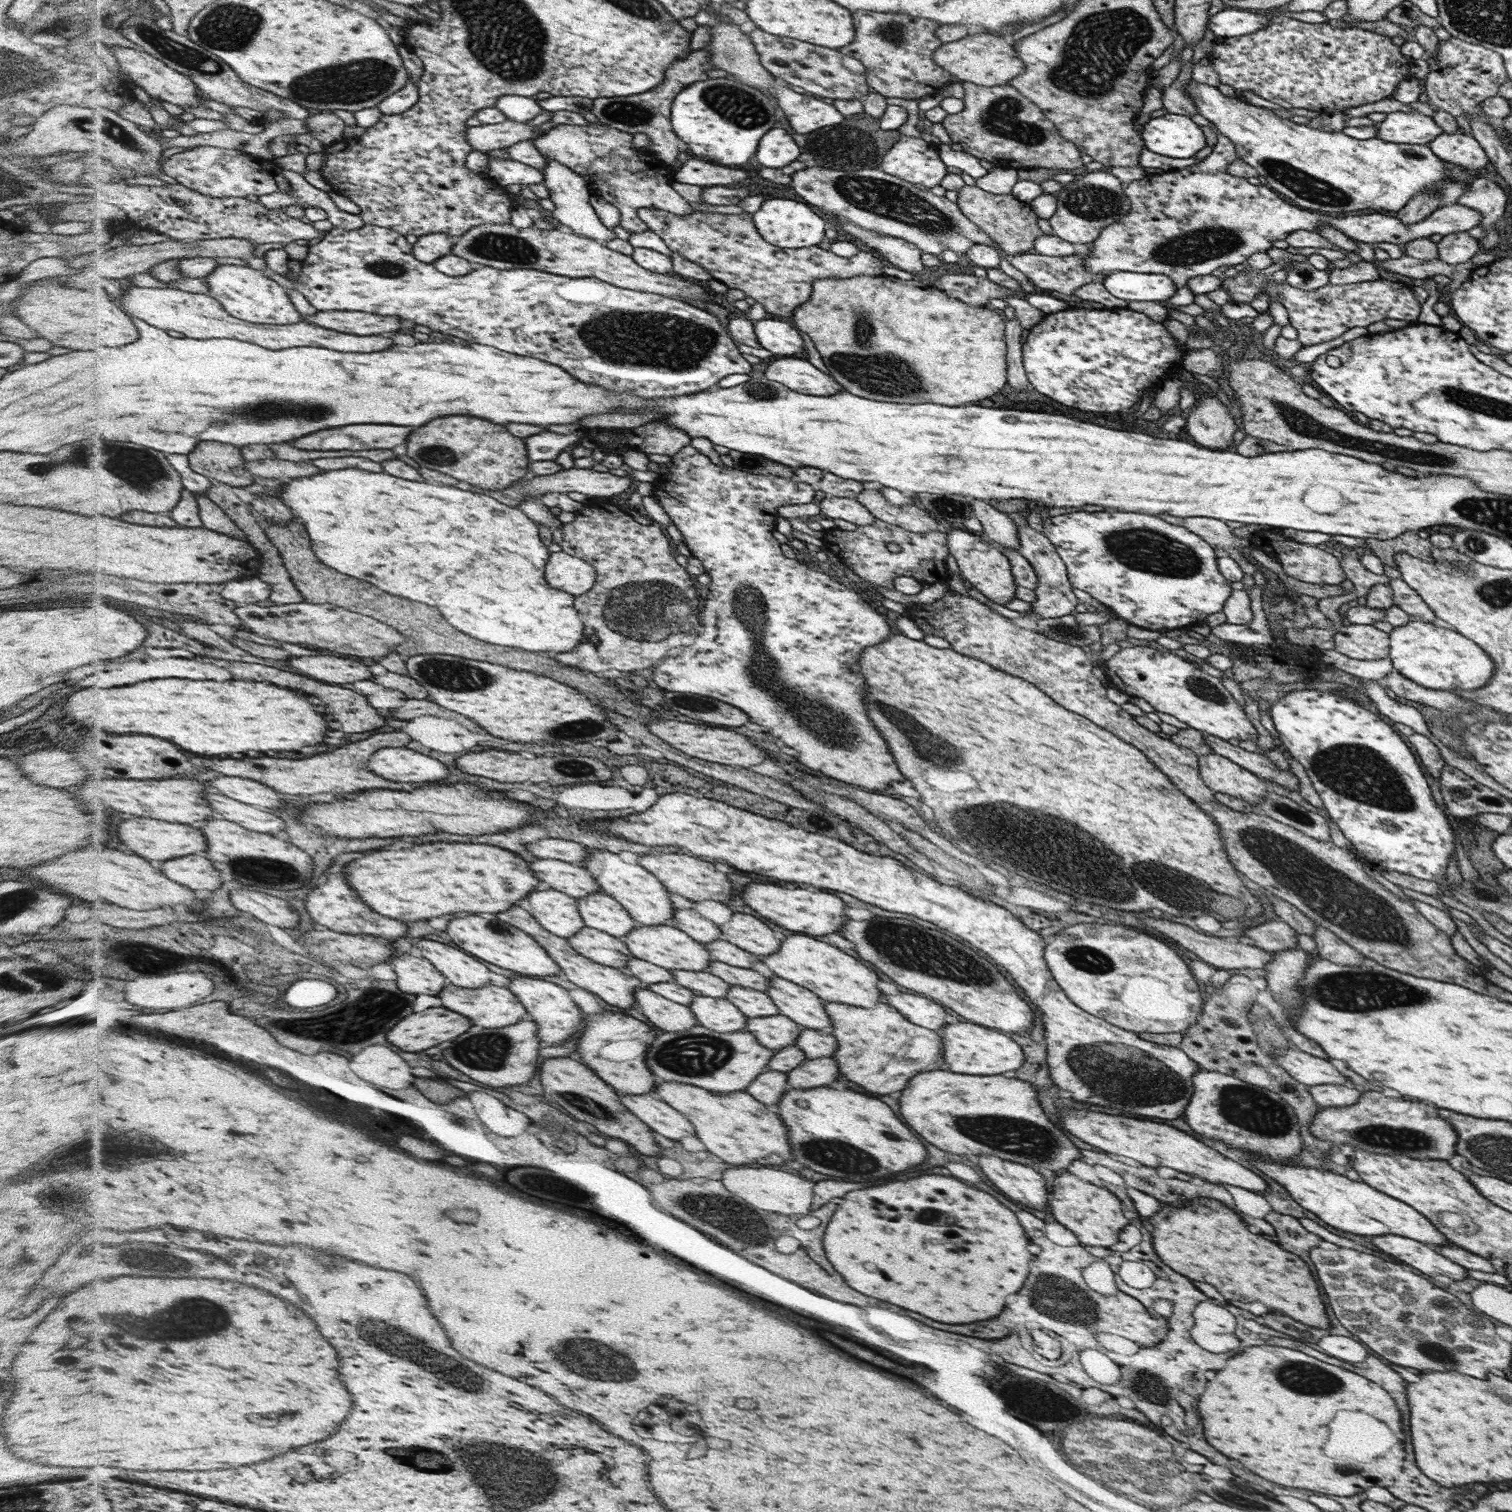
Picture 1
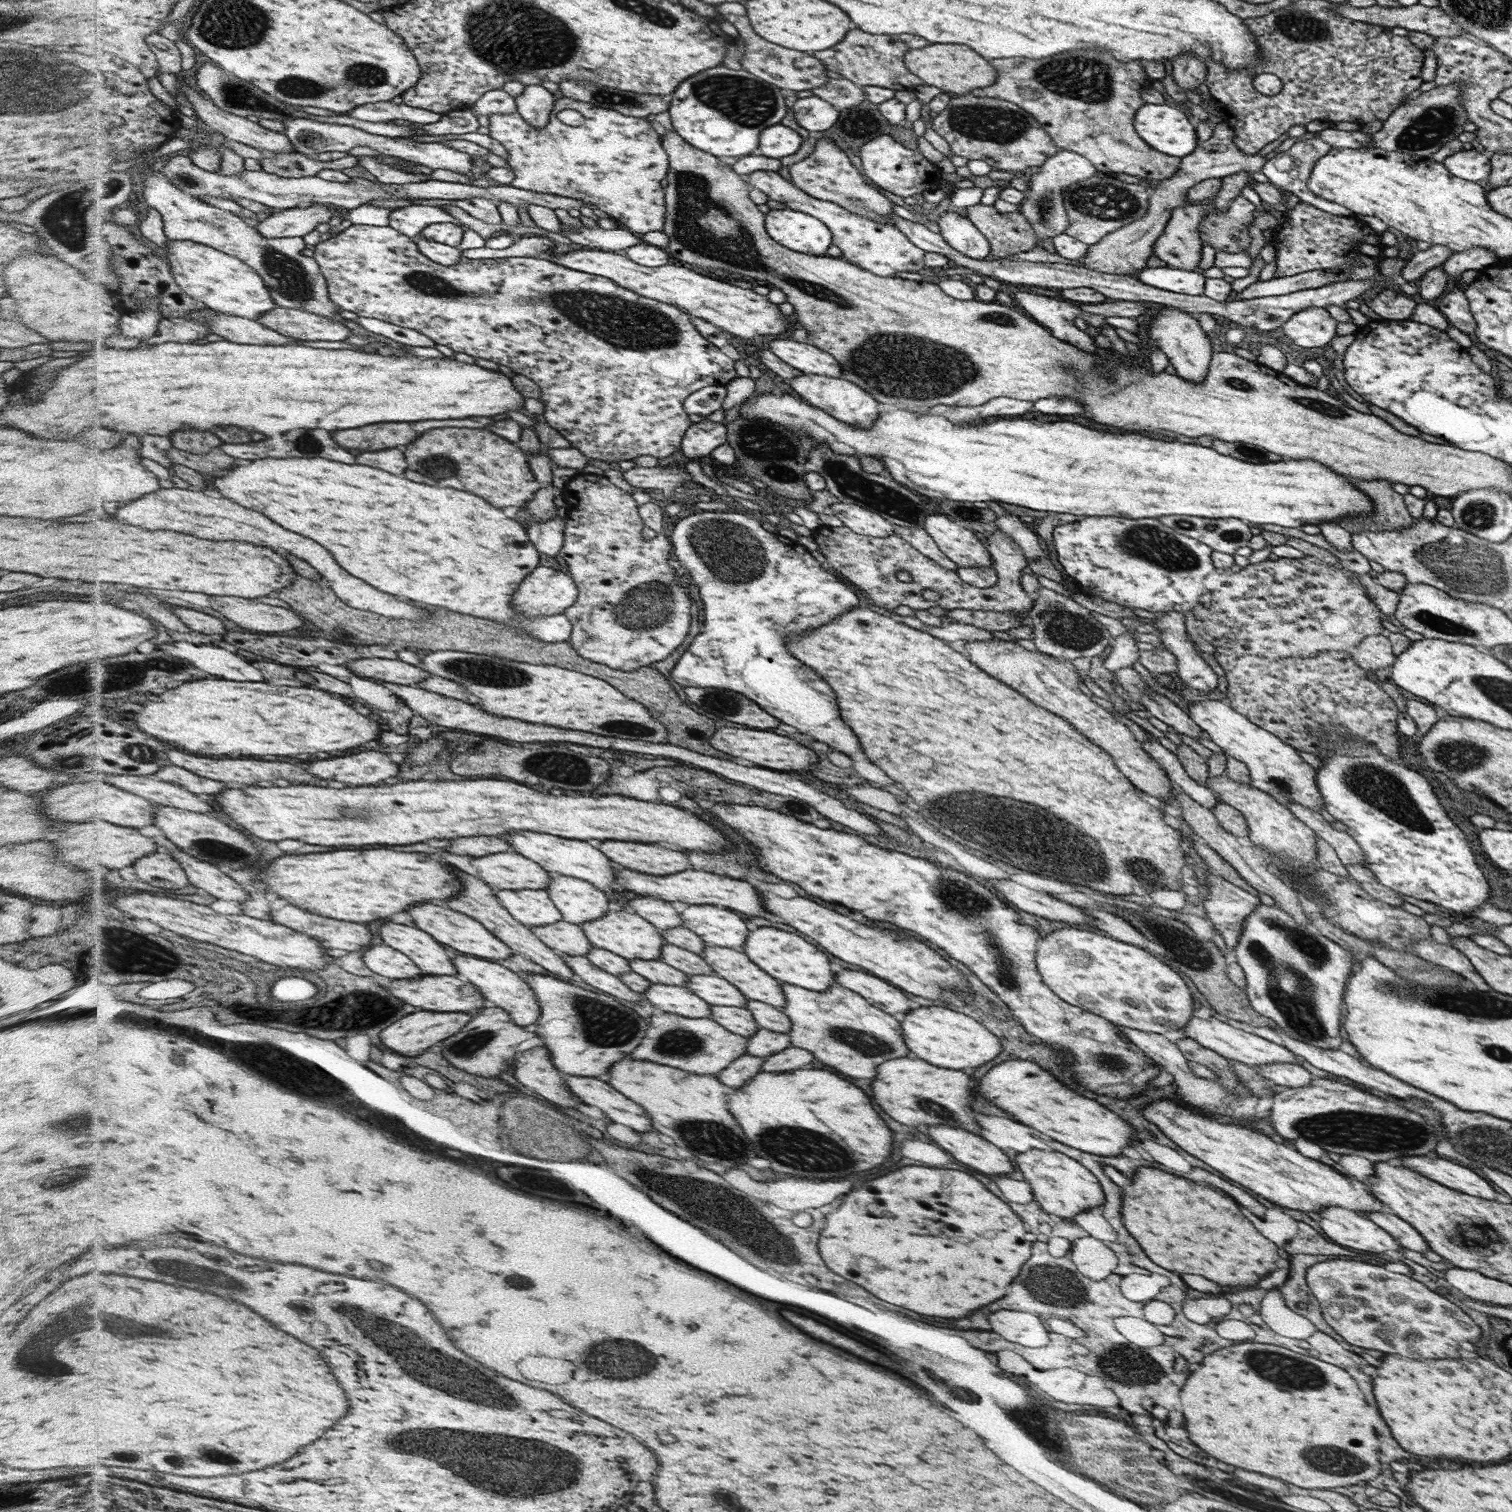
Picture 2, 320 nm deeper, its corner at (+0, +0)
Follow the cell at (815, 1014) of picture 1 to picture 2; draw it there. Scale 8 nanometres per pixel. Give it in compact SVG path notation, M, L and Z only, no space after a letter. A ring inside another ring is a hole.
M706 945L700 956L720 978L734 983L748 999L765 1002L777 1009L786 1005L782 982L752 963L746 952Z

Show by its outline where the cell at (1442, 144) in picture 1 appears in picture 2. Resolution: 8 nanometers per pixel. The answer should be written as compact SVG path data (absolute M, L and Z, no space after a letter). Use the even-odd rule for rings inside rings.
M1462 149L1452 156L1445 158L1442 164L1450 174L1470 182L1489 180L1491 173L1491 159L1489 154L1476 151L1476 149Z

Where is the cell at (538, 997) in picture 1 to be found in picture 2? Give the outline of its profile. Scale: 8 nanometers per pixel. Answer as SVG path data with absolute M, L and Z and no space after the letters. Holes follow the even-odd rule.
M456 955L454 965L458 967L458 976L464 976L468 982L475 983L482 991L483 997L494 1002L495 1006L503 1008L511 1016L511 1019L521 1027L537 1024L542 1011L540 1002L521 974L516 973L509 967L502 966L495 961L487 961L470 955Z

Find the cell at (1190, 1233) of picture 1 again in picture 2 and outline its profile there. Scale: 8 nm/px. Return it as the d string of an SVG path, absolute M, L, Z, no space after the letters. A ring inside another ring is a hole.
M1146 1166L1136 1170L1130 1190L1122 1190L1121 1217L1146 1256L1170 1272L1200 1274L1220 1282L1220 1286L1256 1287L1268 1272L1276 1270L1276 1244L1264 1238L1240 1214L1234 1200L1164 1170Z

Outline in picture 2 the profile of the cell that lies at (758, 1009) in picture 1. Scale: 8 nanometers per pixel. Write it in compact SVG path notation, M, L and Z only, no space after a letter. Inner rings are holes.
M689 975L685 986L711 1005L745 1007L747 1004L743 991L718 975Z

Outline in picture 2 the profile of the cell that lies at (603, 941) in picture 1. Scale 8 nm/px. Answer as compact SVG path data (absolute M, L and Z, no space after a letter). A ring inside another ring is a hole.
M564 920L552 925L530 927L532 931L558 954L586 956L593 947L581 925Z

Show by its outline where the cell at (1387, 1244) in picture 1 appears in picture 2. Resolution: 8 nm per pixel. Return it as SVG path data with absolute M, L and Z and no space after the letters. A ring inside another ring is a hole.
M1325 1206L1312 1216L1324 1234L1340 1246L1376 1254L1401 1251L1395 1238L1364 1214L1339 1206Z

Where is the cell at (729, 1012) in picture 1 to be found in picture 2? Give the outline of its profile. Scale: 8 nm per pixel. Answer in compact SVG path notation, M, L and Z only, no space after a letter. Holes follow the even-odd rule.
M652 983L644 994L657 1011L686 1018L711 1018L711 1004L686 986Z

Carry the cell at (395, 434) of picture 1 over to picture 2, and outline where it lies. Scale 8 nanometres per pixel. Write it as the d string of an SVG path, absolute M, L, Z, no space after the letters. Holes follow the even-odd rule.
M422 420L422 422L380 422L362 428L340 430L336 440L344 448L360 448L366 452L406 446L414 442L422 432L432 428L450 428L452 420Z

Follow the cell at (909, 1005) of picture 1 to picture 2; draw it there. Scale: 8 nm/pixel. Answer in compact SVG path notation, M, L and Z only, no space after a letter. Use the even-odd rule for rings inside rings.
M838 969L837 981L848 990L863 995L869 1003L872 1003L872 1006L879 1007L880 1010L887 1011L888 1014L898 1017L902 1015L902 1012L912 1010L908 1006L908 997L904 995L903 990L870 973Z

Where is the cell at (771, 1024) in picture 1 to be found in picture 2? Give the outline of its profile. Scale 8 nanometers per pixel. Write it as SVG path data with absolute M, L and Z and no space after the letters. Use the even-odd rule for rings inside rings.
M711 1005L711 1018L722 1024L728 1031L736 1035L751 1038L760 1030L759 1023L755 1021L754 1014L746 1007Z

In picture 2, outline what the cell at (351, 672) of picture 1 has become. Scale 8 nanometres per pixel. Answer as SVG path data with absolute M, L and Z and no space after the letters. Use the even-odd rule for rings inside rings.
M360 658L346 664L351 672L362 678L376 678L382 682L416 686L431 674L421 667L415 667L401 660L387 658Z

